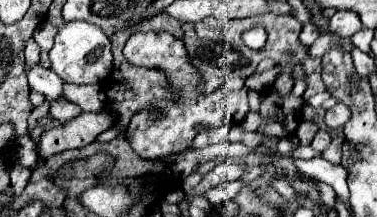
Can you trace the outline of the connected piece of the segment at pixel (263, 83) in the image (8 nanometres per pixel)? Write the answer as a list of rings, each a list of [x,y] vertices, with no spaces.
[[[278,65],[262,73],[255,72],[246,79],[245,86],[249,89],[262,92],[273,84],[280,73],[281,70]]]

